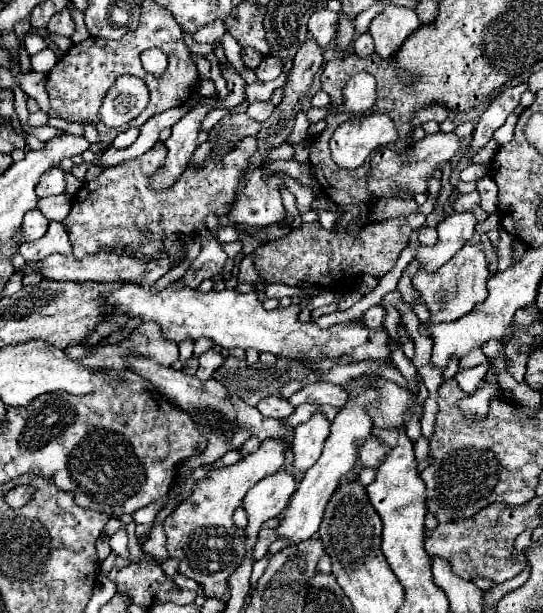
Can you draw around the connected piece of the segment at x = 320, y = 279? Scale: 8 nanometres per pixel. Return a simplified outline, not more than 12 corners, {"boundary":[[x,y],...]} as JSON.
{"boundary":[[326,114],[310,166],[342,208],[258,248],[272,284],[352,292],[390,272],[426,216],[374,222],[368,168],[330,158],[350,114]]}

